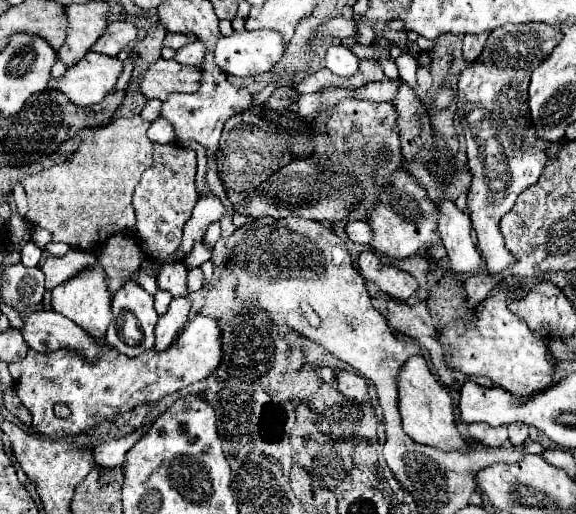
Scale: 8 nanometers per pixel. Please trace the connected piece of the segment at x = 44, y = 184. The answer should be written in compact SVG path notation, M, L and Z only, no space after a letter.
M135 116L119 118L99 130L85 128L77 152L63 164L21 180L29 202L27 216L23 218L25 224L51 230L53 236L69 244L71 250L93 252L115 234L131 236L141 246L131 196L135 182L139 182L141 174L153 164L153 142L147 138L149 126L151 122Z

